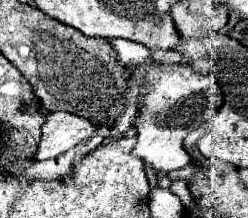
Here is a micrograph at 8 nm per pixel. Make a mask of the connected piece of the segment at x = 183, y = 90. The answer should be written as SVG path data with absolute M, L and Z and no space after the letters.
M112 39L114 49L124 65L140 63L146 67L146 77L142 81L142 91L138 95L140 115L134 125L138 131L138 143L134 147L134 155L142 161L150 163L156 171L176 171L188 165L192 159L184 151L182 141L190 131L202 127L222 105L222 89L212 75L200 75L188 65L162 65L152 59L148 47L138 45L128 39Z

